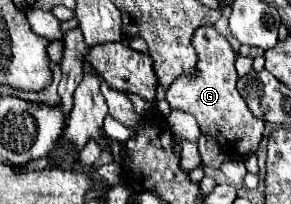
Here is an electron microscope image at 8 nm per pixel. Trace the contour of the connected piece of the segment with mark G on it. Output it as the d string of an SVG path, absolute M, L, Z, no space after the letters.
M202 26L196 30L192 44L198 52L198 72L194 78L180 76L166 90L168 104L172 108L180 108L192 114L198 120L202 134L214 138L222 146L224 154L246 156L248 152L256 152L264 132L264 122L254 114L250 114L244 98L236 90L236 80L238 80L234 68L236 54L230 42L222 34L218 34L214 26Z

